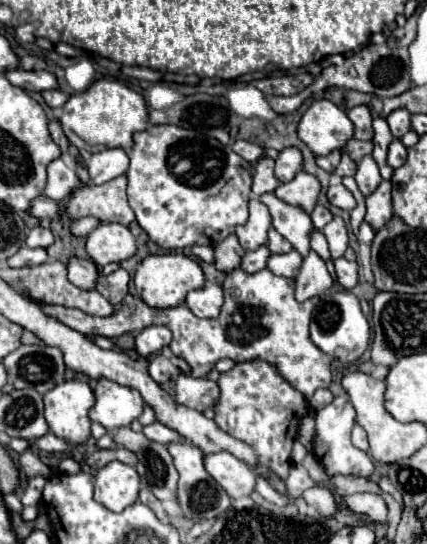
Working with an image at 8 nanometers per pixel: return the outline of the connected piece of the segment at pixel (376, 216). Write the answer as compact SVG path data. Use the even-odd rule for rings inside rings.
M381 181L379 187L365 197L367 203L367 213L365 221L377 231L381 229L391 217L393 217L393 207L391 207L391 183Z

